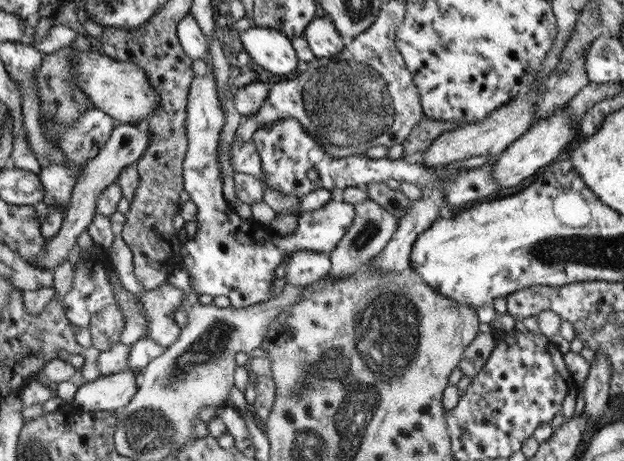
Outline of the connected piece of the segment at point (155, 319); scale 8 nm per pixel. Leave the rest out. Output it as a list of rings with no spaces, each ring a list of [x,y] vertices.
[[[164,283],[154,290],[133,295],[147,318],[144,337],[152,337],[158,344],[168,348],[179,337],[181,328],[174,319],[174,313],[187,293],[173,284]]]

